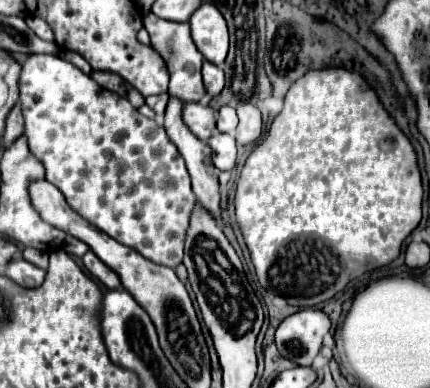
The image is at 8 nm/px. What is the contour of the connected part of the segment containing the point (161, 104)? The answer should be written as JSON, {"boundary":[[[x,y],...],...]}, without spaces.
{"boundary":[[[160,94],[160,96],[148,96],[148,98],[146,98],[146,104],[156,112],[156,122],[158,122],[158,124],[162,124],[166,102],[168,102],[168,96],[166,96],[166,94]]]}

